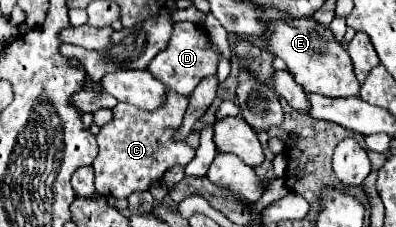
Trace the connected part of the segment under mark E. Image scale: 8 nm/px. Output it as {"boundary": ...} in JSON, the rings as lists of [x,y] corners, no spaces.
{"boundary":[[[312,18],[272,20],[264,24],[264,40],[266,40],[266,50],[286,62],[288,72],[306,92],[330,98],[358,96],[360,84],[356,82],[352,60],[342,42],[334,38],[330,26],[324,26]]]}

